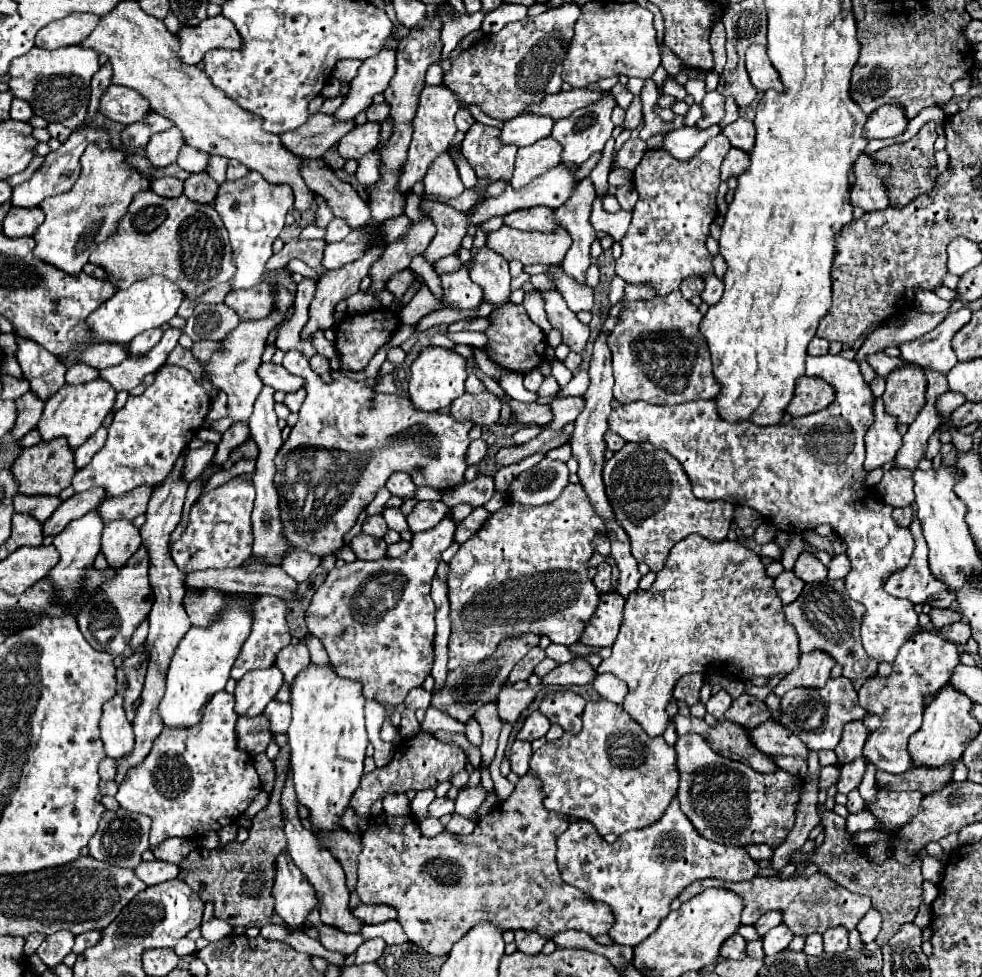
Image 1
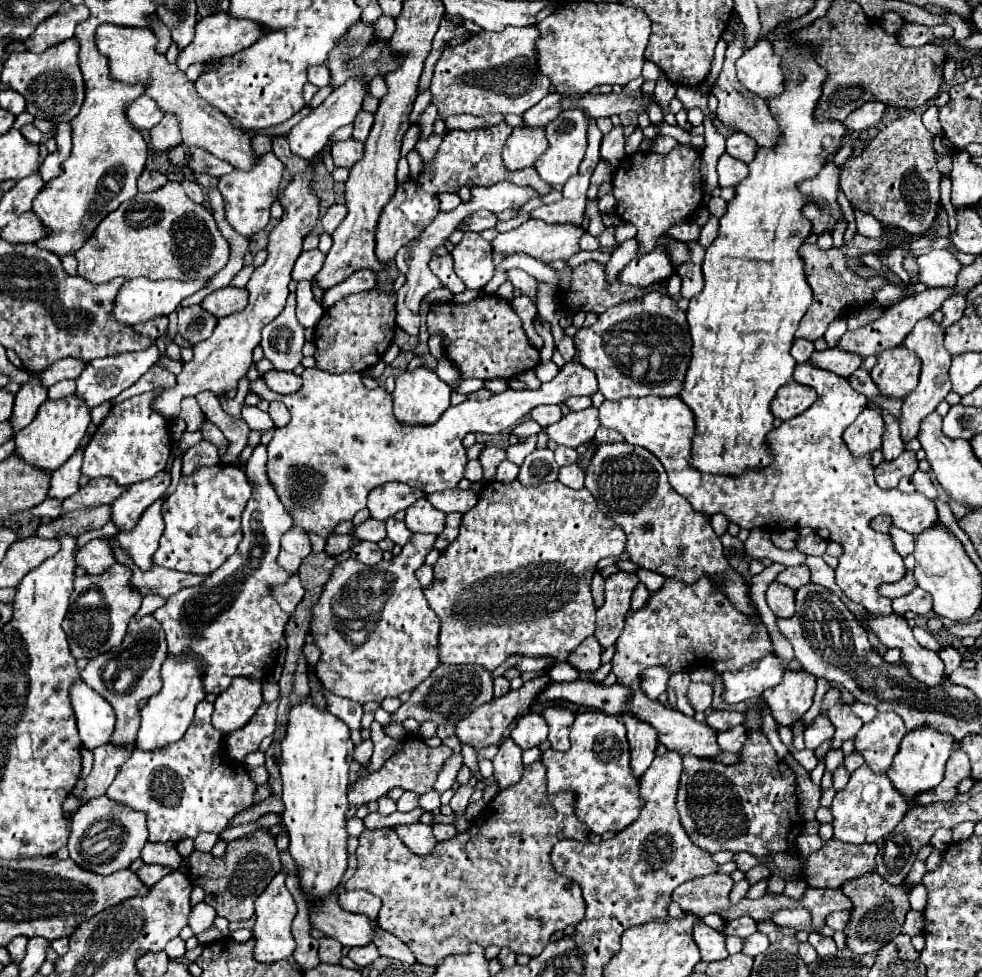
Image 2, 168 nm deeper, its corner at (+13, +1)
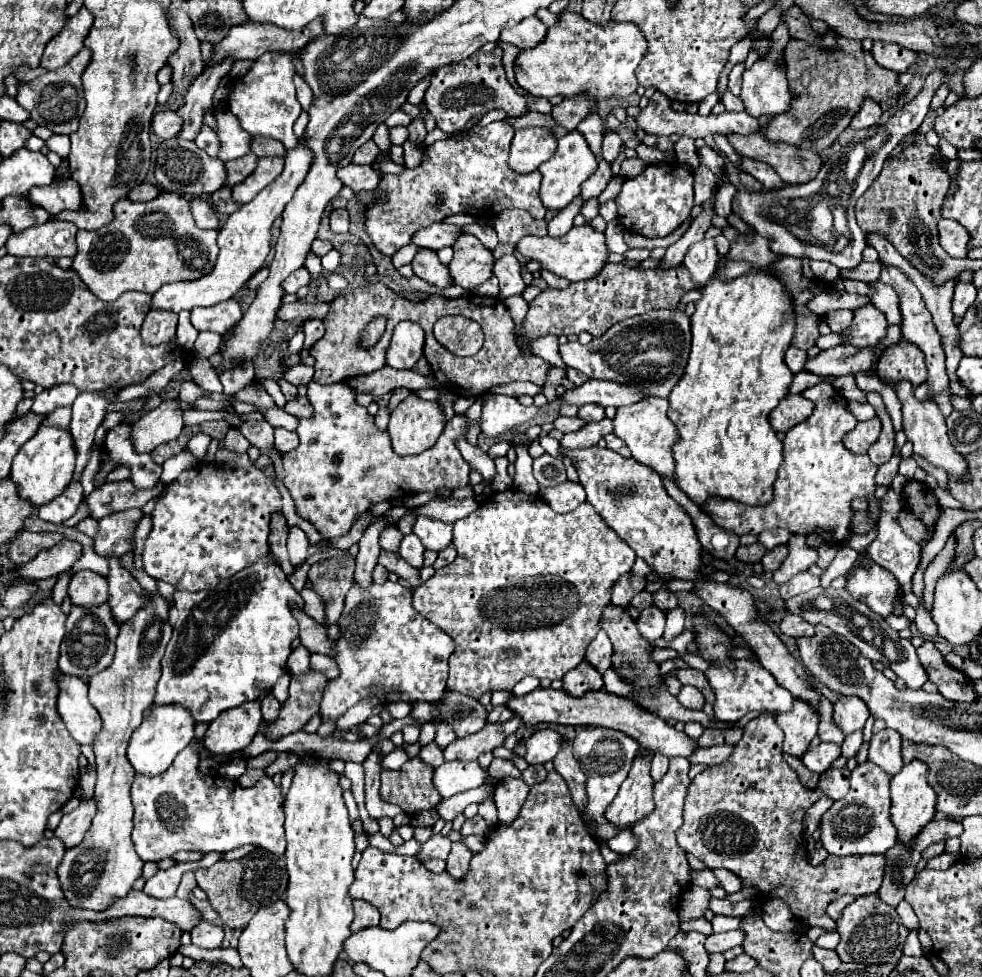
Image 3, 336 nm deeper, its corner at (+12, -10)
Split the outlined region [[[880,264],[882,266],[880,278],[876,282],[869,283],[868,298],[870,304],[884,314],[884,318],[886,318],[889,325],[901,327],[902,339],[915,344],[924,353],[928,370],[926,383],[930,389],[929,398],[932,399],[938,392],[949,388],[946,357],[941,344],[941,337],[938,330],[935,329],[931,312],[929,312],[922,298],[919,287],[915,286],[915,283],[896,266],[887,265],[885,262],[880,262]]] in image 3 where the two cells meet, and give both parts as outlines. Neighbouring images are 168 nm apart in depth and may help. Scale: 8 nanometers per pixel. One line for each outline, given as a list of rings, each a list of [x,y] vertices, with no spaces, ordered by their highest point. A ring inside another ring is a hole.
[[[880,262],[881,274],[878,280],[884,282],[893,287],[897,291],[900,300],[900,309],[902,311],[902,327],[901,335],[902,339],[907,340],[917,346],[922,353],[924,353],[925,362],[928,370],[928,378],[926,383],[930,389],[929,398],[935,397],[935,394],[942,392],[943,390],[949,388],[948,386],[948,375],[946,372],[946,357],[943,351],[943,345],[941,344],[941,337],[937,329],[935,329],[935,324],[932,321],[931,312],[929,312],[923,298],[919,287],[915,286],[915,283],[907,277],[902,270],[896,268],[893,265],[887,265],[885,262]]]
[[[878,279],[876,282],[870,282],[869,287],[868,298],[870,304],[884,314],[884,318],[889,325],[902,327],[903,318],[897,291]]]

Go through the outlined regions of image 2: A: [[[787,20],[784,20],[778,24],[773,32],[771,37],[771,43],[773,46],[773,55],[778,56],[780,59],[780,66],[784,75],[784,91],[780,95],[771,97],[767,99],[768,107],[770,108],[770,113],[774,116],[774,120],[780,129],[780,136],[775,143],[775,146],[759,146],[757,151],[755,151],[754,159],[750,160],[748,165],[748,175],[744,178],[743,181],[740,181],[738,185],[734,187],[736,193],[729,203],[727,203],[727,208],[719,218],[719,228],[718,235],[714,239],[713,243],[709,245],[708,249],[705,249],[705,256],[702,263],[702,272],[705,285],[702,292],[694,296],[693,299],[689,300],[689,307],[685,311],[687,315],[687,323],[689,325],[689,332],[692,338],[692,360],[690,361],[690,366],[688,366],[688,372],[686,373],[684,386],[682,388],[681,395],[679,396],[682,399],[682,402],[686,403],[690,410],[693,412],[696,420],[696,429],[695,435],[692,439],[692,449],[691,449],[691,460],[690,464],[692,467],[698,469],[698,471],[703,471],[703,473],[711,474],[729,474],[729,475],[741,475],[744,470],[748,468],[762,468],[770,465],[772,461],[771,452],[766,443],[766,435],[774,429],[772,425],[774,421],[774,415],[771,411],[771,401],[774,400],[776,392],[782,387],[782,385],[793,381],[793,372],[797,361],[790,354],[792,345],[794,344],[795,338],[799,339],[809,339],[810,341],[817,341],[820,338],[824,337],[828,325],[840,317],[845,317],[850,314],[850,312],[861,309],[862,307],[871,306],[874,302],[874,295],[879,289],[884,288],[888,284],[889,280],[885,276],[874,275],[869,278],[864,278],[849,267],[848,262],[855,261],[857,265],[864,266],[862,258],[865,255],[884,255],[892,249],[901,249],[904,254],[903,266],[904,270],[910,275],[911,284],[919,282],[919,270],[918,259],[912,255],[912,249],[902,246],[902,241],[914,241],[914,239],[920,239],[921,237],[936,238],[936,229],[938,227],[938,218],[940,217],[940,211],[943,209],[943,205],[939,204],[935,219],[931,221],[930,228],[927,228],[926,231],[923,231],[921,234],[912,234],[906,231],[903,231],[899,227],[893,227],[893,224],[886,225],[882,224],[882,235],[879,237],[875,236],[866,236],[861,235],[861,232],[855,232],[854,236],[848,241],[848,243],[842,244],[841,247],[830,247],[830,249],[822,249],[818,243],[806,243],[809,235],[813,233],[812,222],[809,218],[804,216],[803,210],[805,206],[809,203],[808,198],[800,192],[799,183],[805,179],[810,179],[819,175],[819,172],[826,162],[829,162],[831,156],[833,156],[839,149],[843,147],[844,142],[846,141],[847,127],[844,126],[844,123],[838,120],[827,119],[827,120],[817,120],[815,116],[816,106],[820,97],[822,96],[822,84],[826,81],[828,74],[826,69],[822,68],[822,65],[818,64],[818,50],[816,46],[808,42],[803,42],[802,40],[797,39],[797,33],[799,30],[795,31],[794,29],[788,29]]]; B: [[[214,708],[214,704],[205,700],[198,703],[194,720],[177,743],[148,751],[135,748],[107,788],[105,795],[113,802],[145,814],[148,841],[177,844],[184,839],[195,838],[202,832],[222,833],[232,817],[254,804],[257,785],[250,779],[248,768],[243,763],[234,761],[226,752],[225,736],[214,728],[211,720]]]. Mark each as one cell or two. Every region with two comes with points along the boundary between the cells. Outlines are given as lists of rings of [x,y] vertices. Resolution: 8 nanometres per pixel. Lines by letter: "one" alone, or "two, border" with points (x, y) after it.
A: two, border (805, 242), (799, 251), (812, 299), (798, 323), (795, 337)
B: one

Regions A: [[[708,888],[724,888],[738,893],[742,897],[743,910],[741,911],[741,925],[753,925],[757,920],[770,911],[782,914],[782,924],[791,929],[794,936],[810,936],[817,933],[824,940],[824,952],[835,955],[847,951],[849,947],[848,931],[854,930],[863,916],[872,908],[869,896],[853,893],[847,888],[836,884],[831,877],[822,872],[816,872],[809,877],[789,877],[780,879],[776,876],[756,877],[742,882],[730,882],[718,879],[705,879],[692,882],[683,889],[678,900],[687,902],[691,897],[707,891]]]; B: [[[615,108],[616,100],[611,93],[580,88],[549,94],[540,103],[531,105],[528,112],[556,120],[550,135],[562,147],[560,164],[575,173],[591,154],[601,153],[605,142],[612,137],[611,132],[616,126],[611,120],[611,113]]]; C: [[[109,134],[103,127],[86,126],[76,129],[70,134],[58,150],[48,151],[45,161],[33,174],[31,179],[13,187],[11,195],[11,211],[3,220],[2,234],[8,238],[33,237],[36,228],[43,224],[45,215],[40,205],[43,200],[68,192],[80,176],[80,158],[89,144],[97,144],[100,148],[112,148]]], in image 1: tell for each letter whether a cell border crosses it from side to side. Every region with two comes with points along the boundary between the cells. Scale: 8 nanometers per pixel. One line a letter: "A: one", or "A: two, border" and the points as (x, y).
A: two, border (848, 930), (842, 925), (837, 925), (829, 927), (821, 934)
B: two, border (606, 94), (594, 103), (581, 107), (556, 121)
C: two, border (12, 207), (26, 207), (39, 207)

